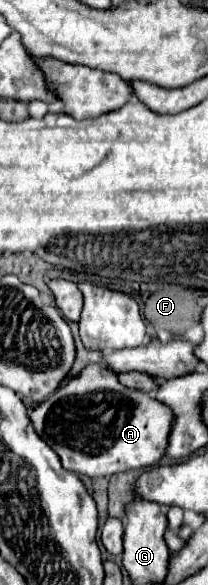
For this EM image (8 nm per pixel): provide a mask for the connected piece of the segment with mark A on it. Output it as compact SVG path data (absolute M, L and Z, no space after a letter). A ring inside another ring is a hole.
M100 364L86 366L78 376L70 378L66 386L58 388L30 412L30 422L36 434L58 454L62 466L88 478L108 478L118 472L154 466L166 452L170 420L170 410L162 402L144 392L122 388L122 384L118 384L118 376L114 372L106 372Z

